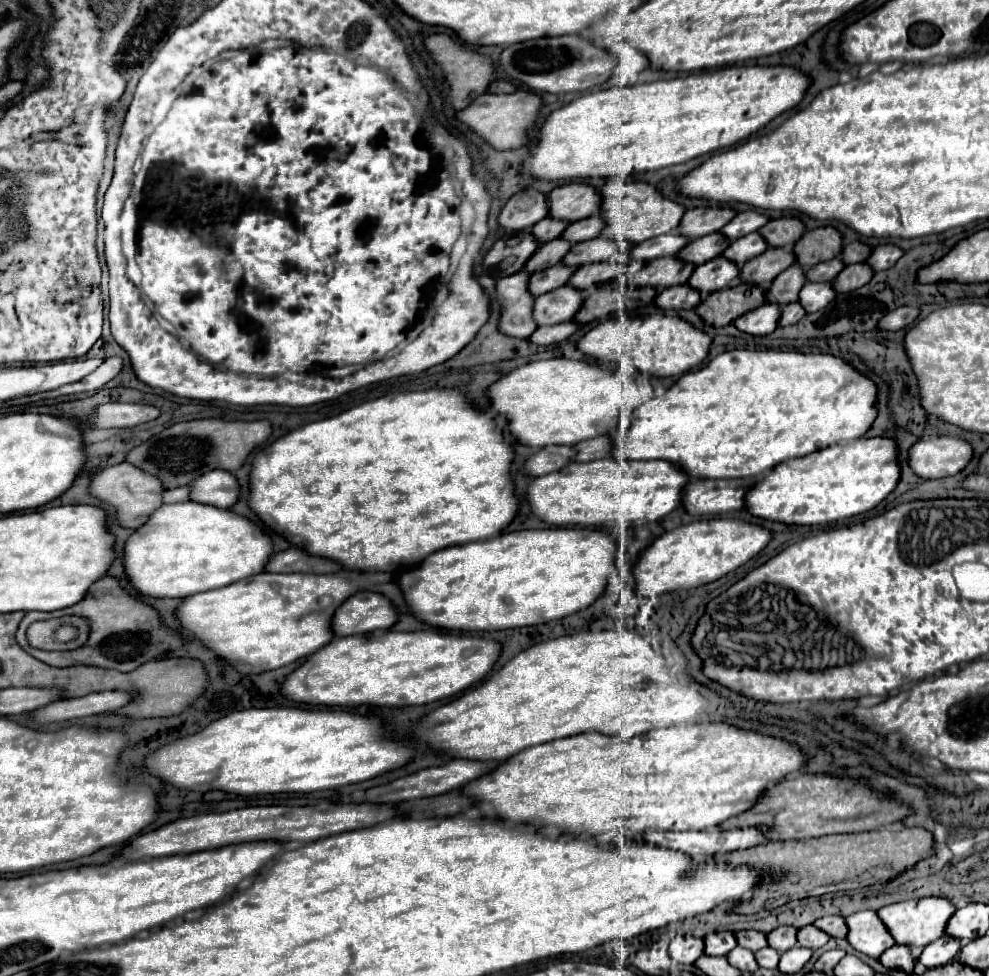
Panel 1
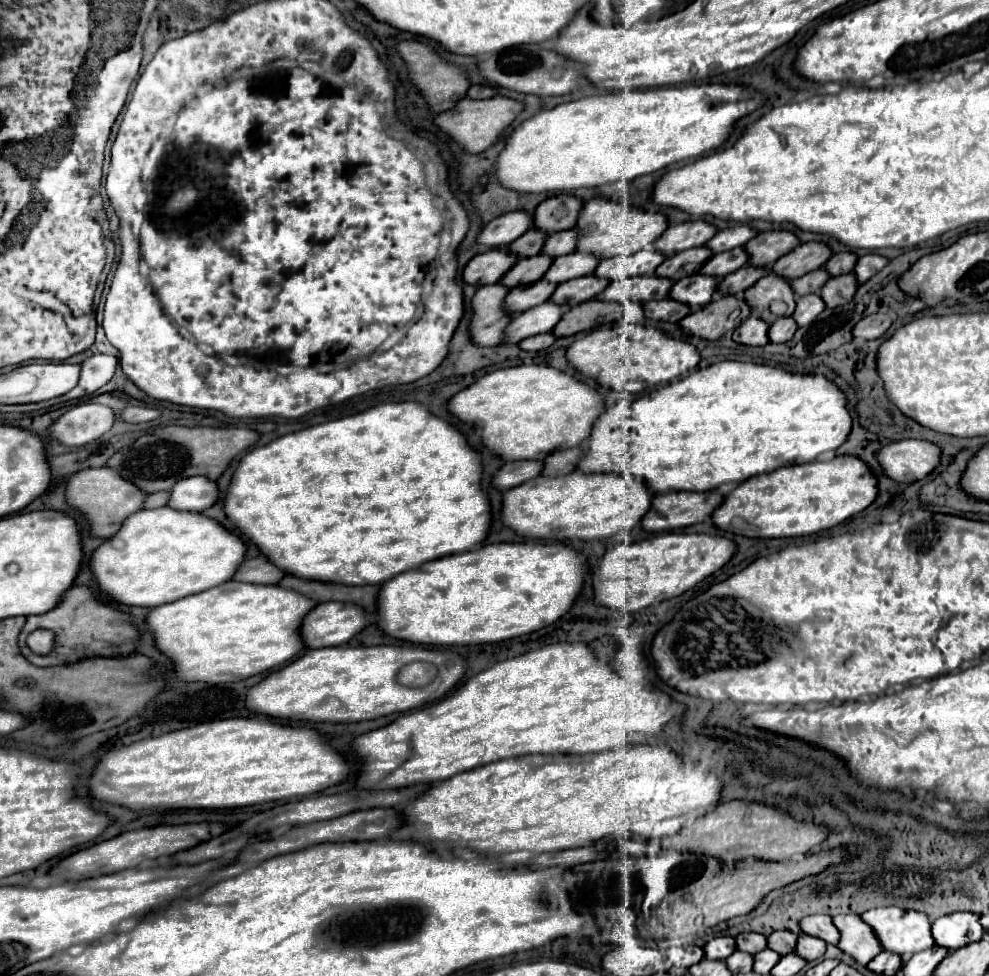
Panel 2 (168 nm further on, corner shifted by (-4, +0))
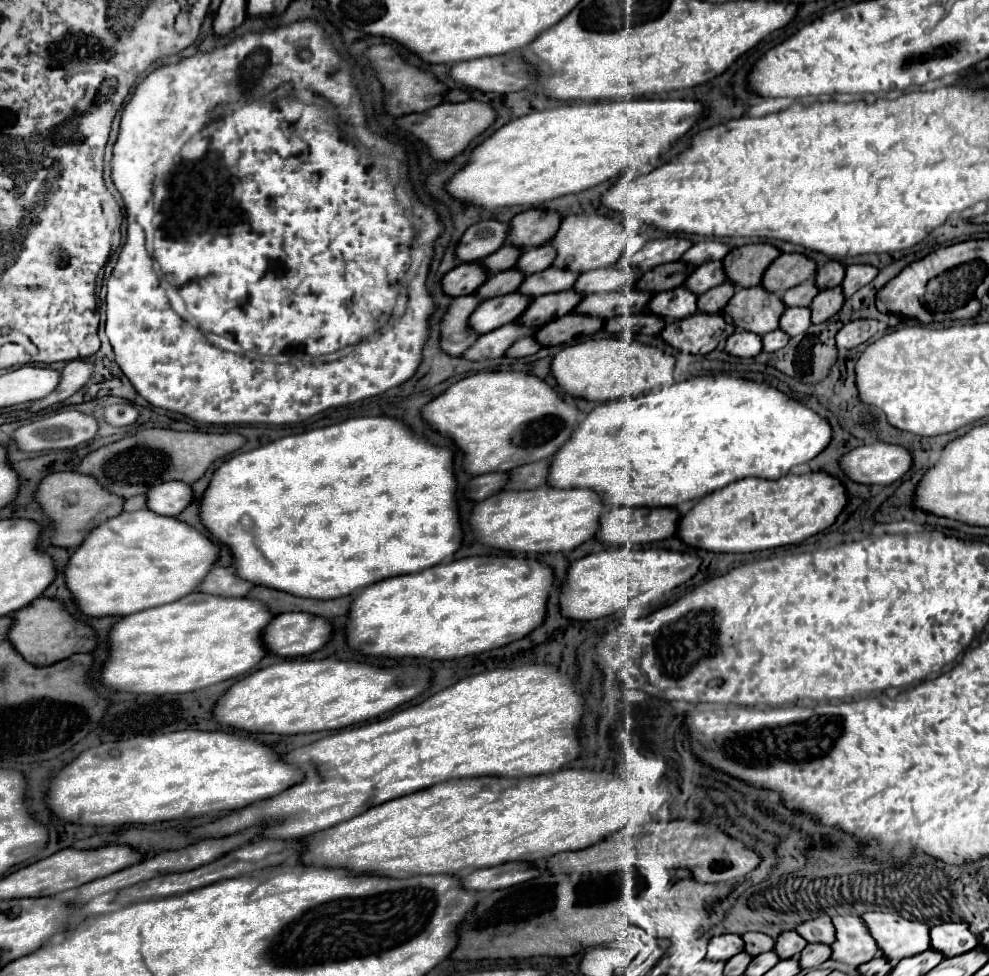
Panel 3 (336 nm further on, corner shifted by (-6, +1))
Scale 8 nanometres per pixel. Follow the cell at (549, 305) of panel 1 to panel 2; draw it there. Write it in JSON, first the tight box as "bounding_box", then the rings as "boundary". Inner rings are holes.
{"bounding_box":[503,301,563,345],"boundary":[[[545,301],[545,303],[521,313],[521,315],[513,317],[511,323],[505,327],[503,345],[519,343],[527,337],[551,331],[557,325],[557,321],[561,319],[561,315],[563,315],[563,307],[559,307],[551,301]]]}

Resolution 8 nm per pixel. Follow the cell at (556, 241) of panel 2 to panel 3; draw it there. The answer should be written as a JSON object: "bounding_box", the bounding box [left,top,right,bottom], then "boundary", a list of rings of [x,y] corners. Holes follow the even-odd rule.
{"bounding_box":[517,242,557,276],"boundary":[[[547,242],[547,244],[537,246],[537,248],[527,248],[527,250],[521,254],[517,266],[521,268],[521,272],[525,272],[525,274],[529,276],[529,274],[533,274],[533,272],[541,272],[541,270],[549,268],[549,266],[553,264],[555,256],[557,256],[555,248]]]}

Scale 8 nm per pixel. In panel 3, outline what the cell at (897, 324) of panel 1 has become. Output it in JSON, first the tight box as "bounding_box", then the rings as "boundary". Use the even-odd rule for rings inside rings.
{"bounding_box":[837,320,877,348],"boundary":[[[853,320],[837,332],[837,348],[855,348],[867,342],[869,336],[877,332],[877,320],[869,320],[873,326],[867,326],[867,320]]]}

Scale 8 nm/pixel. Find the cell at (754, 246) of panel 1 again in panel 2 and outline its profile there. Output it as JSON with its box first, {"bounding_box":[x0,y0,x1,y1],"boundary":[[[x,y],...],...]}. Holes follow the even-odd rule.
{"bounding_box":[699,247,747,277],"boundary":[[[737,247],[737,249],[731,249],[731,251],[725,251],[725,253],[719,253],[719,255],[713,255],[711,261],[707,261],[703,265],[703,269],[699,269],[701,273],[705,273],[707,277],[725,277],[727,273],[733,273],[735,269],[743,267],[747,263],[747,253],[743,247]]]}

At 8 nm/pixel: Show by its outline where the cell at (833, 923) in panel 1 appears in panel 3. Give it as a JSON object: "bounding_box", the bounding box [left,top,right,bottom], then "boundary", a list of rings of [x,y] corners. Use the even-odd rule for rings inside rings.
{"bounding_box":[797,914,835,944],"boundary":[[[821,914],[813,920],[807,920],[797,926],[797,932],[807,940],[807,942],[823,942],[823,944],[833,944],[835,940],[835,928],[833,922],[827,914]]]}

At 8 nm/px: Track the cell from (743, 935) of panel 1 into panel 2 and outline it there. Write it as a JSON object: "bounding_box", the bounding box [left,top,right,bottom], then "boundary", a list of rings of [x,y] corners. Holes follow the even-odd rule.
{"bounding_box":[737,933,767,953],"boundary":[[[741,933],[737,937],[737,949],[745,951],[745,953],[759,953],[759,949],[763,951],[767,947],[767,937],[759,935],[759,933]]]}

